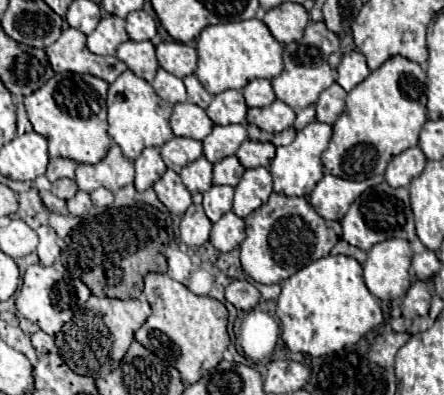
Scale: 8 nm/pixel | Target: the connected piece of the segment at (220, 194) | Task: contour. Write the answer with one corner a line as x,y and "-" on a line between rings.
213,186
203,194
203,208
211,222
217,222
233,206
233,188
231,186

